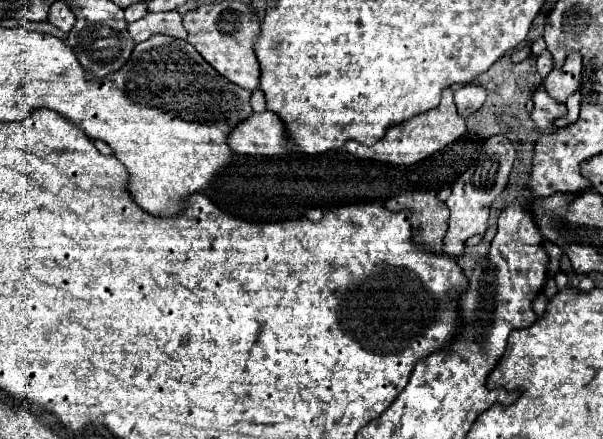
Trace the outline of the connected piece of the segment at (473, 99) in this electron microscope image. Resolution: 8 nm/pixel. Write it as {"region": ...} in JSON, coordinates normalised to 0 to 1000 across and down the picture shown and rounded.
{"region":[[[763,196],[753,210],[756,246],[769,269],[786,260],[803,237],[803,228],[806,228],[806,205],[799,196]]]}

